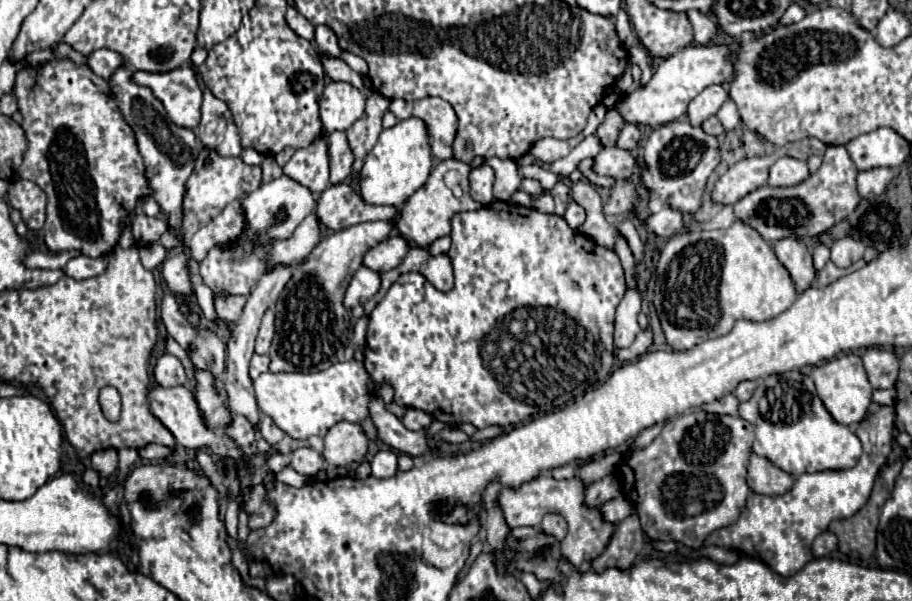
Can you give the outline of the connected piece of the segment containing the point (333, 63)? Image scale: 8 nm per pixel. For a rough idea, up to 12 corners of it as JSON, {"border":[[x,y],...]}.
{"border":[[322,56],[326,74],[334,82],[364,88],[362,76],[350,72],[340,58]]}

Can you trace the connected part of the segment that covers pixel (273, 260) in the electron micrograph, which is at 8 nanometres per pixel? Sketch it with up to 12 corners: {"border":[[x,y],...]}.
{"border":[[312,212],[290,238],[272,242],[266,270],[306,262],[320,242]]}

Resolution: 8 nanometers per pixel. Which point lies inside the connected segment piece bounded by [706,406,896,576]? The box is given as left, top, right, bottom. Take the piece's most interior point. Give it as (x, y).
(778, 530)

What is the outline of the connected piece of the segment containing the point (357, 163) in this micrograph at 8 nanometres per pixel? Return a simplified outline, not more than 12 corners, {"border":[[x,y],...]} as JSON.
{"border":[[366,98],[366,110],[346,130],[352,148],[352,178],[360,176],[368,152],[382,132],[390,100]]}

